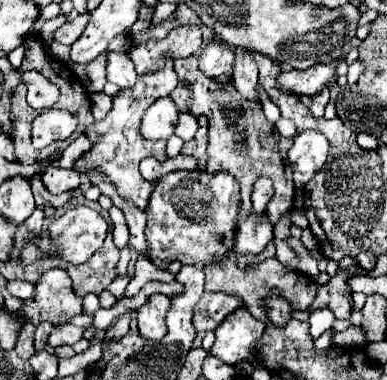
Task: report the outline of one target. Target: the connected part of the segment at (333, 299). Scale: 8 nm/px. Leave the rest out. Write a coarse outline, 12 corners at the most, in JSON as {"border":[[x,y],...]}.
{"border":[[348,265],[316,289],[310,309],[328,307],[338,319],[348,319],[352,291],[348,279],[368,275]]}

